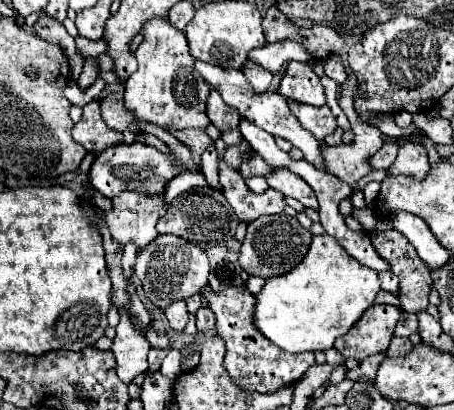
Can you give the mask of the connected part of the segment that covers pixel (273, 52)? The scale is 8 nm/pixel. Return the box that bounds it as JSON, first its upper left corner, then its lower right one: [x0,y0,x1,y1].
[249,41,313,73]

